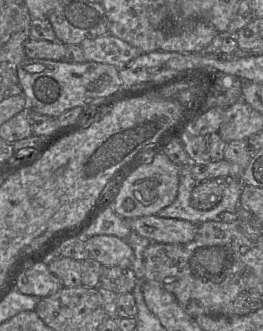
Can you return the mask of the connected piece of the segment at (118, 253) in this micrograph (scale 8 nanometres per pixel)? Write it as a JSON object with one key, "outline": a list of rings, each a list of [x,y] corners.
{"outline":[[[95,235],[84,242],[89,258],[97,260],[104,267],[131,267],[134,253],[126,240],[114,235]]]}

